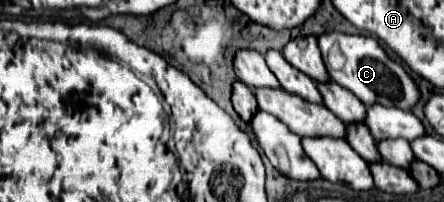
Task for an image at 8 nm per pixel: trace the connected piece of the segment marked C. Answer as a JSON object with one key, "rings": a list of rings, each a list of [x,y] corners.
{"rings":[[[322,33],[318,37],[318,47],[322,53],[322,59],[326,59],[332,45],[338,45],[340,51],[346,57],[346,63],[342,69],[328,69],[330,79],[338,85],[350,89],[364,105],[382,103],[382,105],[394,105],[400,109],[410,109],[418,101],[418,89],[410,75],[402,69],[402,65],[388,59],[384,49],[378,45],[376,39],[364,37],[364,35],[348,35],[348,33]]]}

